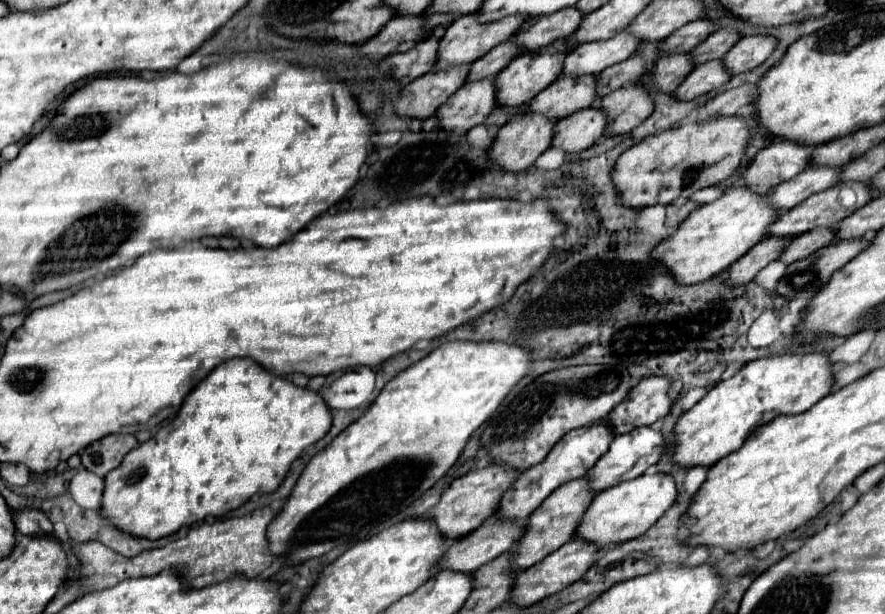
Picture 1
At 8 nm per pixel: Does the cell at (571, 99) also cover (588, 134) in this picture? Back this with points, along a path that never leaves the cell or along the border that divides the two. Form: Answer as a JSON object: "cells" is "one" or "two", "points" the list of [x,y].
{"cells":"two","points":[[558,120],[564,119],[566,116],[569,115],[573,115],[574,112],[581,111],[581,109],[586,109],[587,107],[595,106]]}

